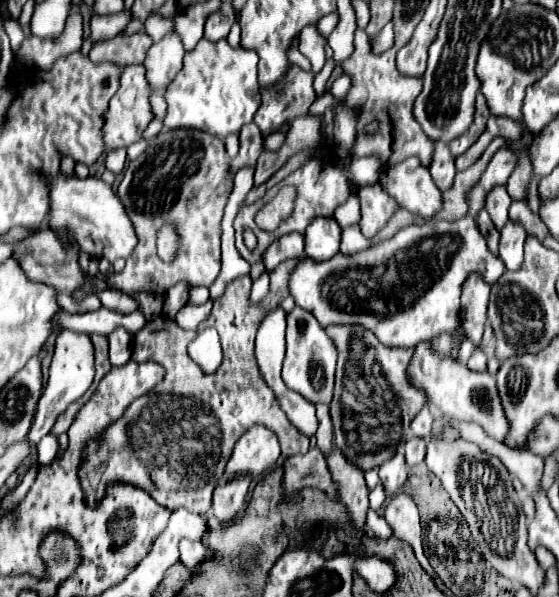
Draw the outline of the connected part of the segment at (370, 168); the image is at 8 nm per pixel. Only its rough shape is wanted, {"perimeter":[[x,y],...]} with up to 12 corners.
{"perimeter":[[378,156],[350,162],[360,186],[378,182],[382,164]]}

